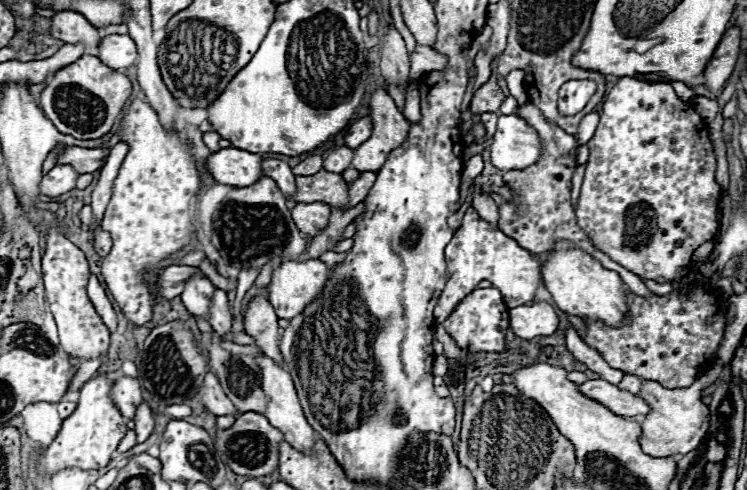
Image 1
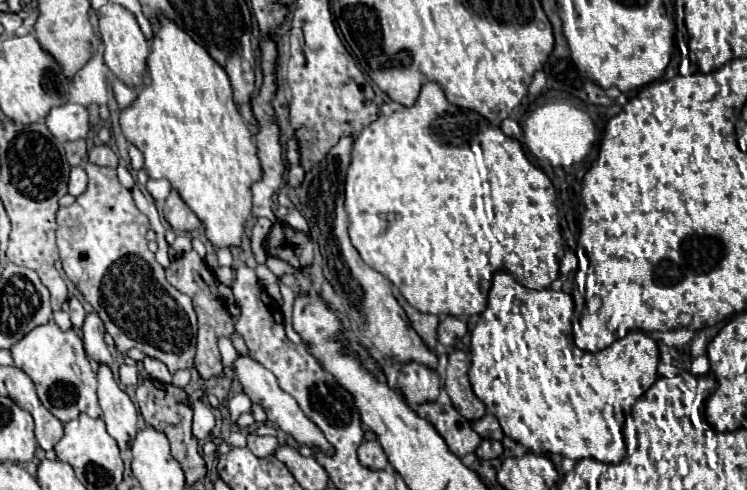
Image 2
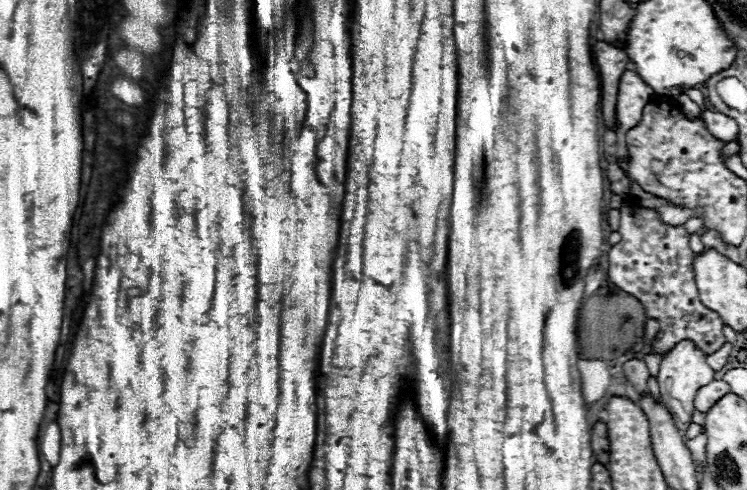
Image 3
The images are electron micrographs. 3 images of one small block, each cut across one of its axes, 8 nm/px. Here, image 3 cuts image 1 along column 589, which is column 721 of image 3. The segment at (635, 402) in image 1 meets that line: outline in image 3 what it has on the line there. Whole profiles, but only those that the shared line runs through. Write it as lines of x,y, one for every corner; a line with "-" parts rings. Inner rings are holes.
712,380
710,384
698,388
694,398
694,408
700,412
708,412
726,392
730,392
730,386
724,380

